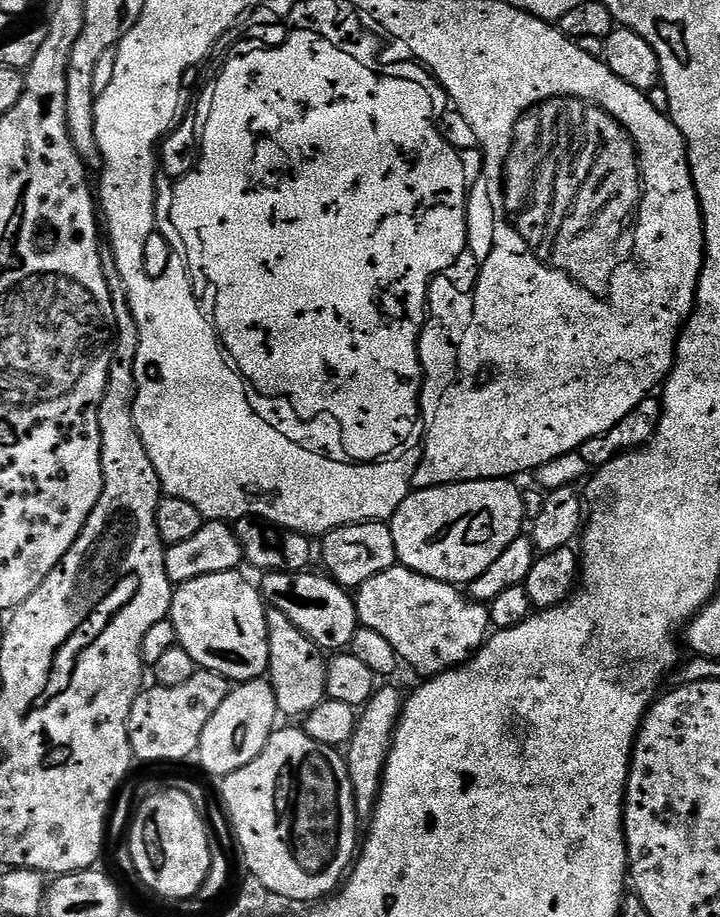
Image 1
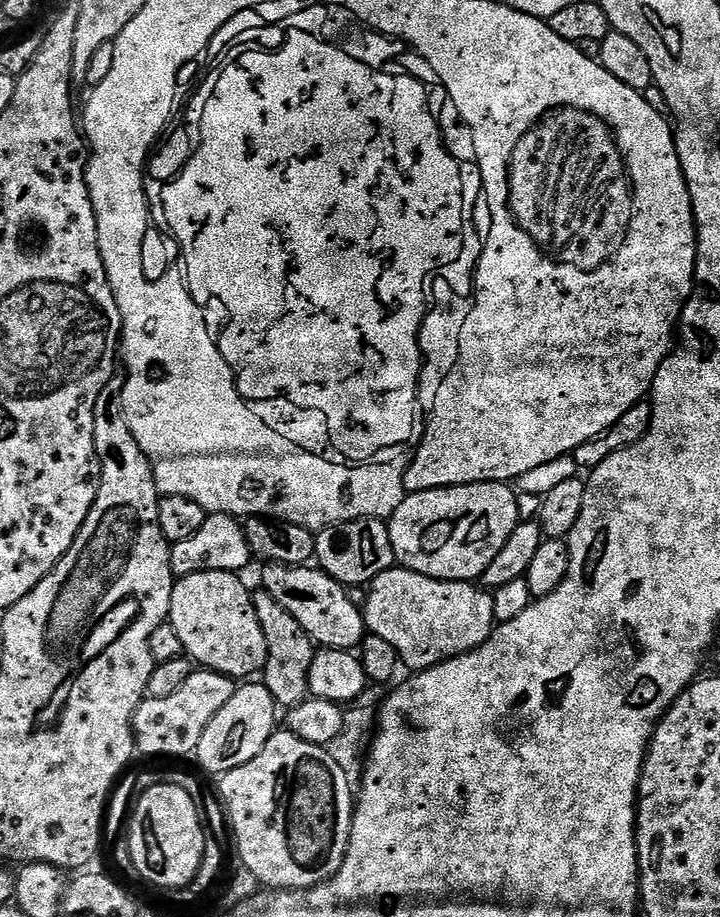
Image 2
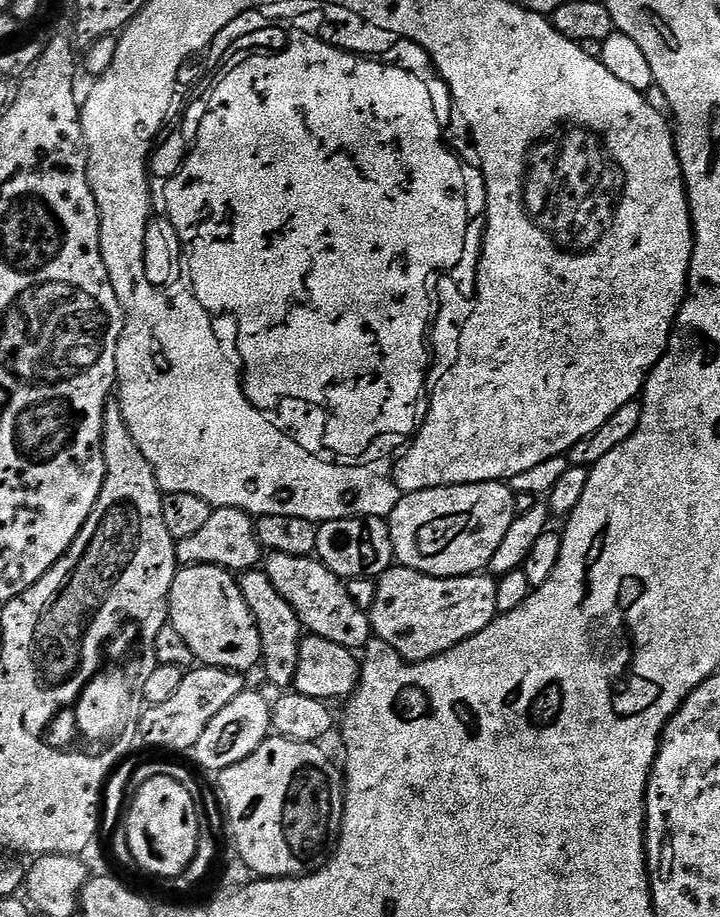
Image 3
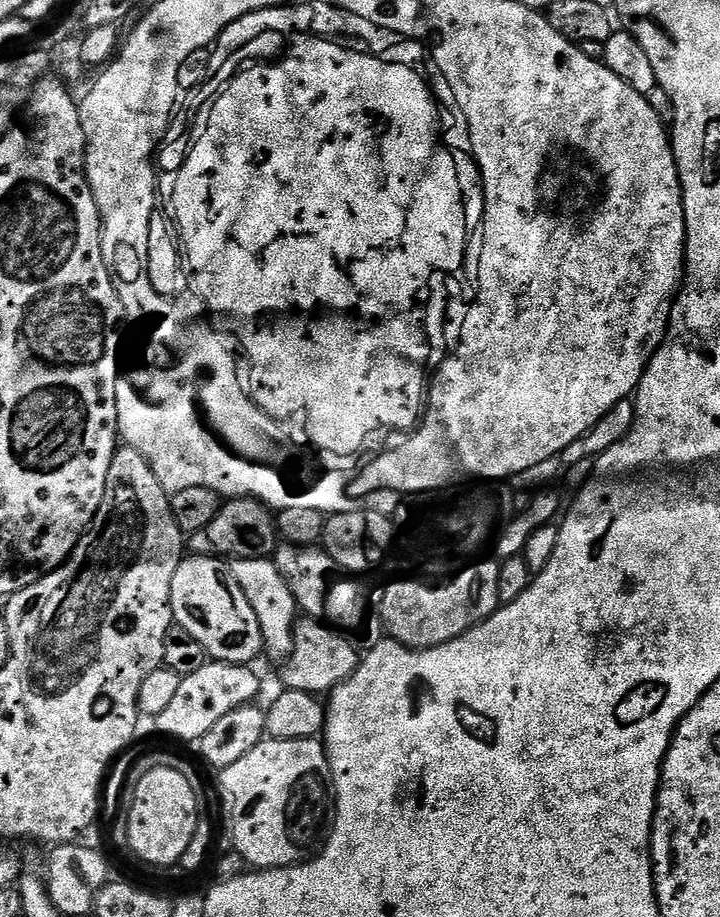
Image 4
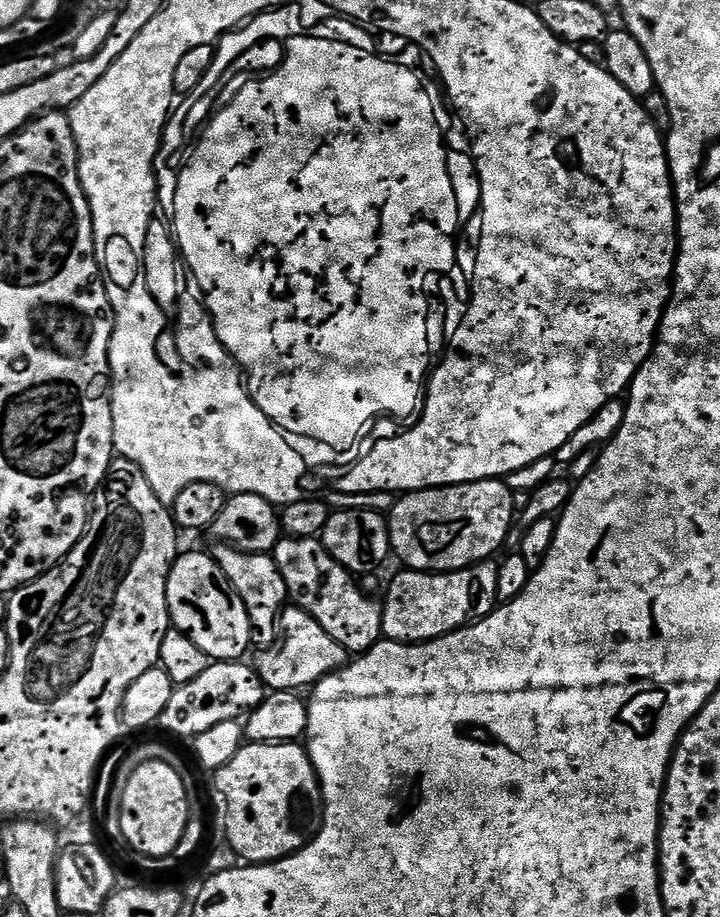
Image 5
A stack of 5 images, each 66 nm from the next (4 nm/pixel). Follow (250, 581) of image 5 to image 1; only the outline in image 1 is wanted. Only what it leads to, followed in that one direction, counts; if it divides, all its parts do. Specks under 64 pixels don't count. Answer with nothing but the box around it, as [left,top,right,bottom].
[266,608,328,718]

